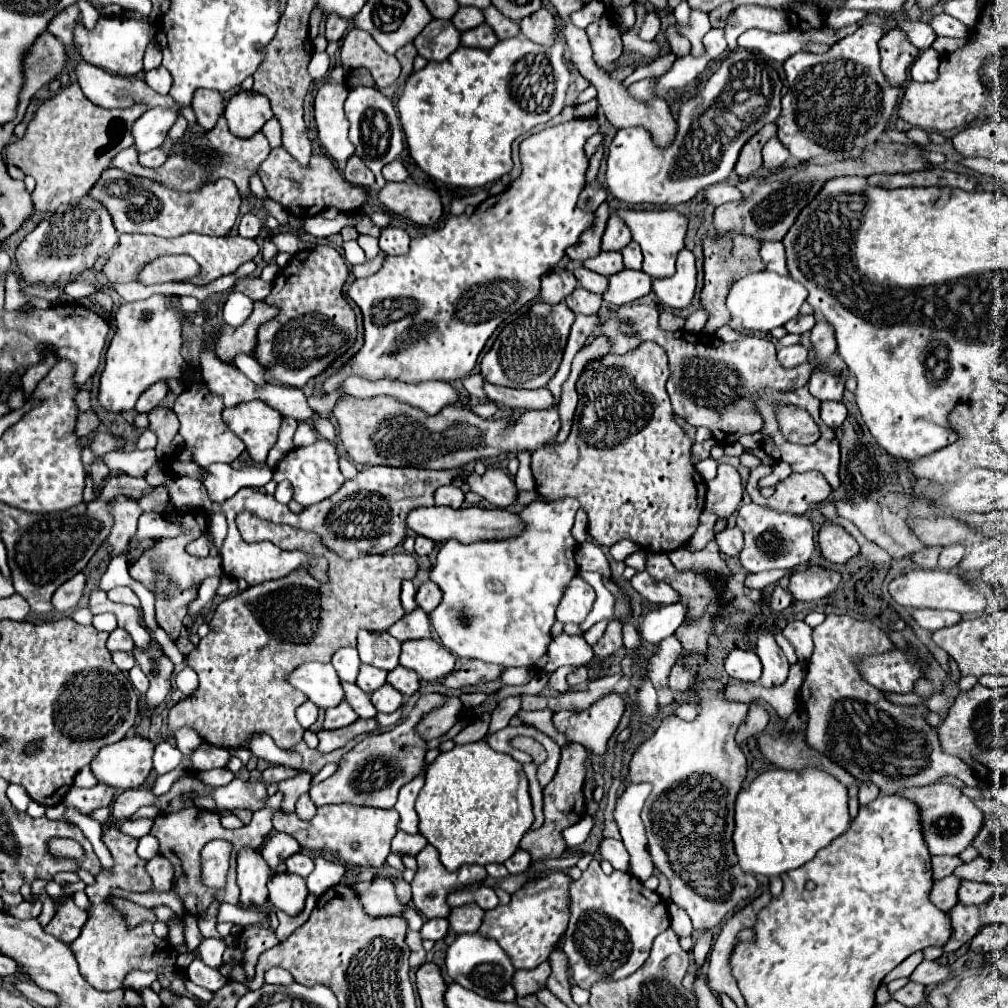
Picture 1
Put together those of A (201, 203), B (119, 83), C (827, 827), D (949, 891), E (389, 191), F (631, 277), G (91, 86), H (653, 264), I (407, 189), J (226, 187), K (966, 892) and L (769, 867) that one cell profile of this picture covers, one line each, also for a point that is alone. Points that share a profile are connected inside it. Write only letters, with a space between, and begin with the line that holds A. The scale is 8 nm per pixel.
A J
B G
C L
D
E I
F
H
K

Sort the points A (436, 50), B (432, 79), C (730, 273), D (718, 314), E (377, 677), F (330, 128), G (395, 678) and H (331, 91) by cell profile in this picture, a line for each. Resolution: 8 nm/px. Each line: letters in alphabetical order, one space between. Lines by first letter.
A
B
C D
E
F H
G

